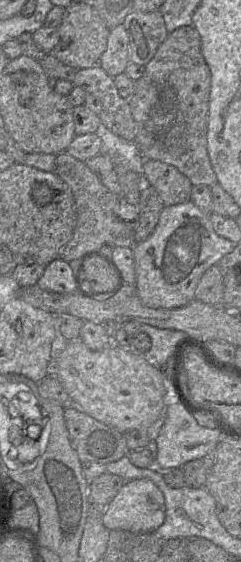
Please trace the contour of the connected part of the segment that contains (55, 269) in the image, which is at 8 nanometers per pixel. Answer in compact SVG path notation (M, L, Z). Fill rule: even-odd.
M56 258L51 261L37 282L37 285L45 290L60 294L78 294L75 276L69 262Z

